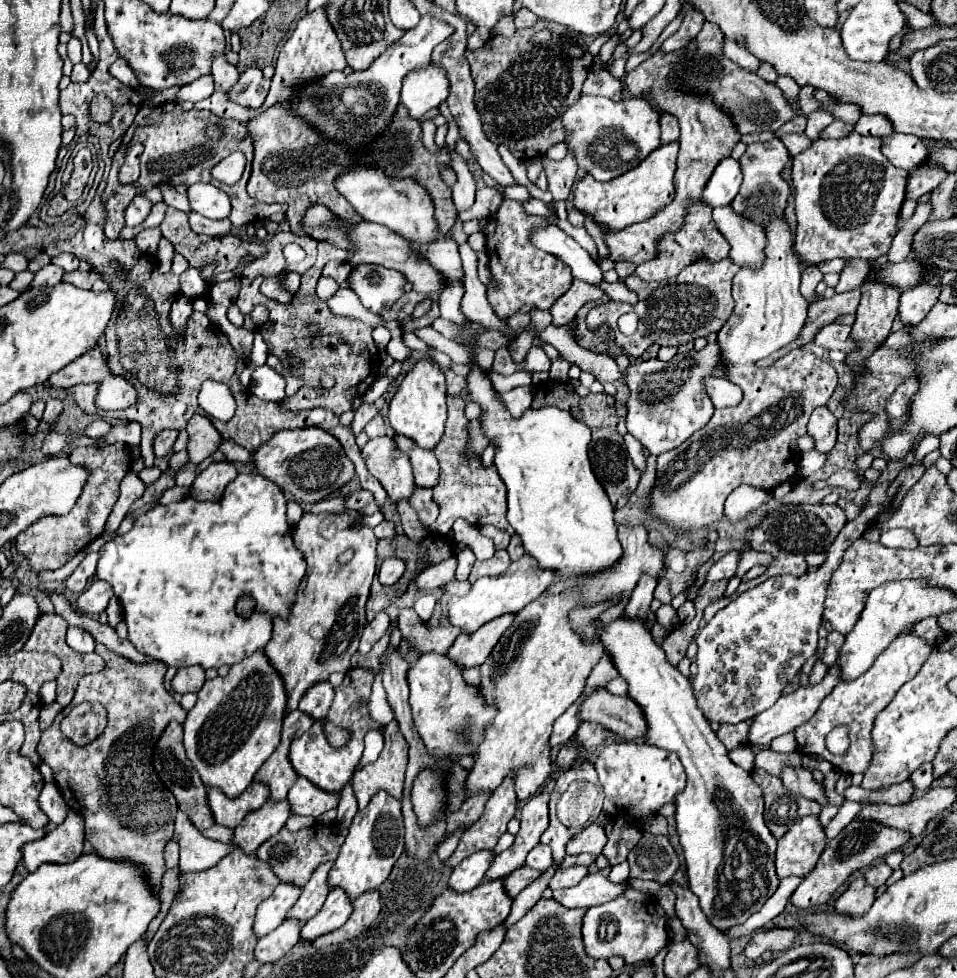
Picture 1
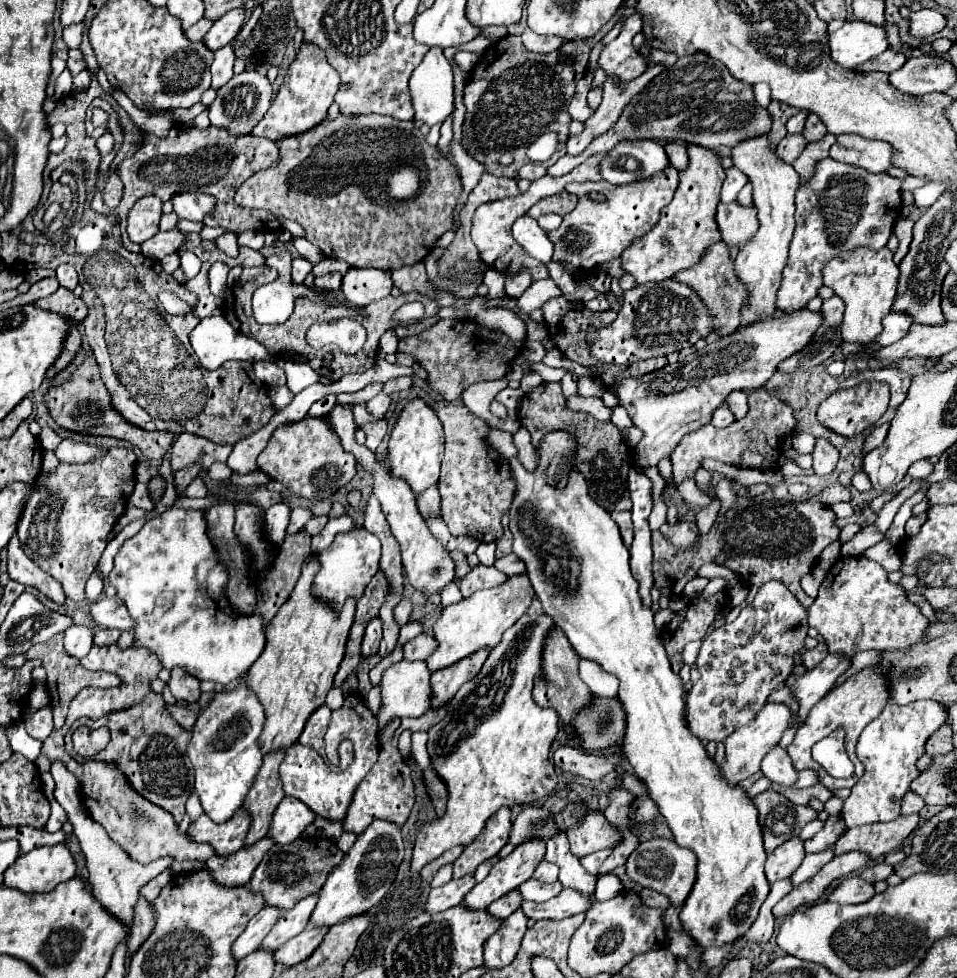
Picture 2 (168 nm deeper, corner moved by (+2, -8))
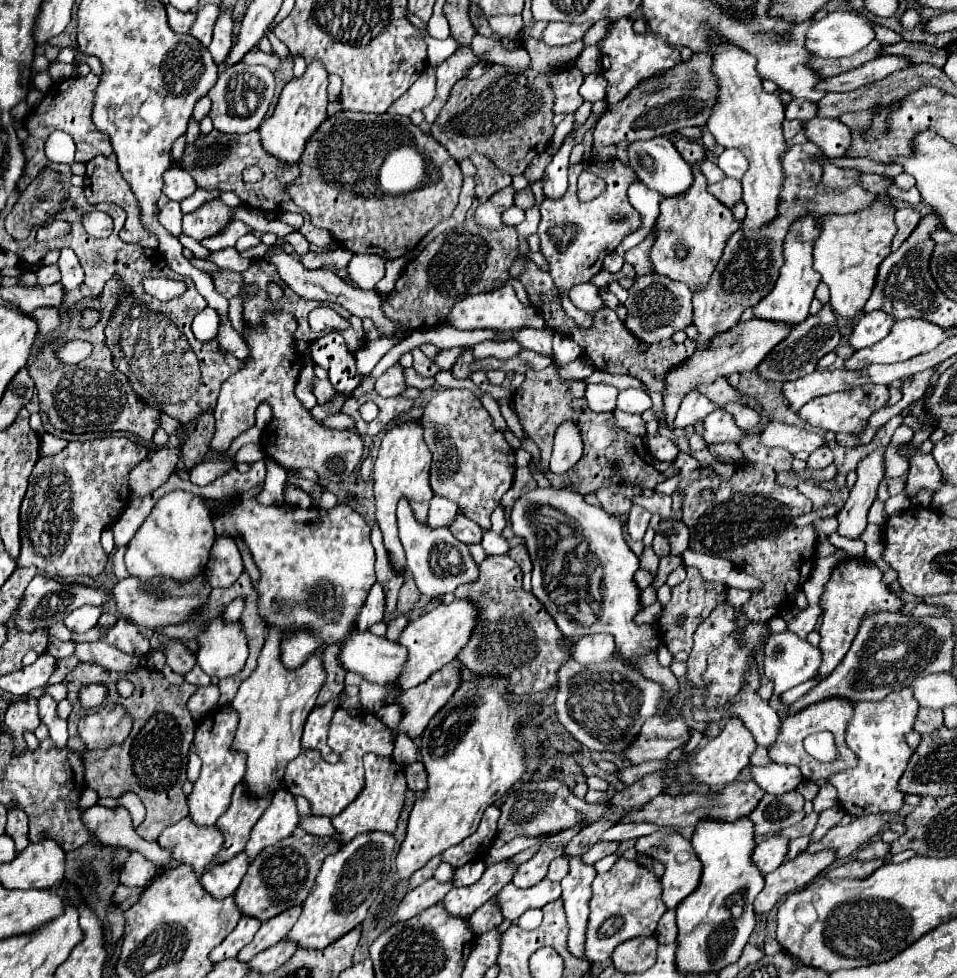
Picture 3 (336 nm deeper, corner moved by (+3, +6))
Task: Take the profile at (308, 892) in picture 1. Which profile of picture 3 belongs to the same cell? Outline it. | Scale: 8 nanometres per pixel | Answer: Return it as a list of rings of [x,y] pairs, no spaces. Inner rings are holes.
[[[299,903],[299,905],[293,905],[291,909],[281,911],[279,915],[271,917],[269,921],[265,921],[265,923],[261,925],[261,929],[255,933],[253,941],[251,941],[249,945],[245,945],[237,957],[243,959],[243,961],[251,961],[259,951],[263,951],[263,949],[275,945],[277,941],[285,939],[287,933],[289,933],[289,929],[297,923],[297,919],[299,919],[299,915],[301,915],[301,909],[303,909],[303,907],[301,907],[301,903]]]

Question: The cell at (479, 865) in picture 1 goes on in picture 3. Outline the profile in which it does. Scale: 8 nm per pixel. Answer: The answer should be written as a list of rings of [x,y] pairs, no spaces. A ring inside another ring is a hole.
[[[437,879],[425,881],[423,885],[415,887],[413,891],[409,891],[403,897],[401,905],[395,911],[395,921],[403,921],[403,919],[409,919],[409,917],[415,917],[423,909],[439,903],[451,889],[453,889],[453,881],[447,881],[447,883],[439,883]]]

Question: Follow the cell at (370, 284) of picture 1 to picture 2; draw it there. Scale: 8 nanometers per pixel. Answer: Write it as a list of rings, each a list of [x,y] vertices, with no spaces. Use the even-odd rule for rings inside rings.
[[[350,267],[342,279],[342,293],[346,301],[360,307],[388,297],[390,291],[392,291],[390,271]]]

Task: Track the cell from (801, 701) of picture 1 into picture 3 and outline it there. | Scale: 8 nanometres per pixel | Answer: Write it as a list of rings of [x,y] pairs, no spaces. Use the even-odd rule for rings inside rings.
[[[729,719],[727,725],[723,727],[723,731],[713,737],[703,749],[699,749],[691,761],[691,775],[695,783],[707,785],[707,787],[717,787],[717,785],[725,785],[737,779],[737,775],[741,773],[743,767],[749,765],[749,759],[753,755],[753,751],[757,749],[757,743],[753,739],[753,735],[749,733],[749,729],[737,719]]]

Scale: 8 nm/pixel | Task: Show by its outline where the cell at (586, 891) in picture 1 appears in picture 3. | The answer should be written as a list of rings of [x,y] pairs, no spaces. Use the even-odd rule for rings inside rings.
[[[543,879],[541,883],[529,889],[519,889],[513,883],[509,883],[499,891],[497,897],[499,897],[499,907],[503,911],[503,917],[515,921],[527,909],[541,909],[547,903],[557,901],[559,895],[561,895],[559,883]]]

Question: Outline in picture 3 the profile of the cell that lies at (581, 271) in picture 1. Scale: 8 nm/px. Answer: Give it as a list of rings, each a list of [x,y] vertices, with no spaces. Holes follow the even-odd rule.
[[[509,207],[507,211],[505,211],[505,223],[507,225],[519,225],[521,221],[525,221],[525,211],[521,209],[521,207]]]

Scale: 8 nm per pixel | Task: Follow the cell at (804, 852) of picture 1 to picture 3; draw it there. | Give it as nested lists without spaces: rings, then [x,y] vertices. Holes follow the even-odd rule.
[[[771,835],[755,847],[753,861],[767,875],[787,859],[787,851],[789,851],[789,839],[781,835]]]

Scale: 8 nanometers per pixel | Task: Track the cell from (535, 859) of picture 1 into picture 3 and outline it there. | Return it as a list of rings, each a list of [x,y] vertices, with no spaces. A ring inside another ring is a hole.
[[[557,857],[557,859],[551,861],[547,877],[549,877],[551,881],[561,881],[561,879],[565,877],[565,871],[569,871],[569,865],[567,865],[565,857]]]

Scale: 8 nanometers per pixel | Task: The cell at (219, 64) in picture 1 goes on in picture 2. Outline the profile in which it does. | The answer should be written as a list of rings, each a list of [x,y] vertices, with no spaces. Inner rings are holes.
[[[226,45],[226,47],[222,47],[222,49],[218,49],[214,53],[214,61],[210,65],[212,89],[220,89],[224,83],[228,83],[228,79],[234,75],[232,65],[234,65],[234,49],[232,49],[232,45]]]

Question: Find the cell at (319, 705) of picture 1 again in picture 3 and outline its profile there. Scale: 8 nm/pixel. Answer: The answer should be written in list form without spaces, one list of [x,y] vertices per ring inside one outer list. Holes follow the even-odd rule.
[[[329,701],[321,707],[315,707],[309,713],[309,717],[305,721],[305,729],[303,729],[303,739],[301,739],[303,749],[319,749],[323,757],[333,753],[327,745],[327,729],[329,729],[329,721],[331,721],[335,709],[337,709],[337,703]]]

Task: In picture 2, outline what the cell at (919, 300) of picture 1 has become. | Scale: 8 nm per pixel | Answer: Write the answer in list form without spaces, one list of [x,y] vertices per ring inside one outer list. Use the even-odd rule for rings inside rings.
[[[888,313],[884,319],[882,319],[882,333],[878,335],[878,339],[874,341],[878,347],[886,347],[886,345],[892,345],[896,343],[898,339],[902,339],[906,335],[906,331],[910,329],[912,325],[912,319],[904,313]]]

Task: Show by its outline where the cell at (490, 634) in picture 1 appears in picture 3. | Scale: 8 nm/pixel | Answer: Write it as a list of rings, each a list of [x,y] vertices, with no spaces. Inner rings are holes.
[[[453,661],[443,669],[435,671],[427,681],[421,685],[403,691],[399,703],[407,709],[403,721],[395,727],[397,733],[407,733],[409,737],[419,737],[431,717],[445,705],[445,701],[455,693],[457,685],[461,683],[461,673],[465,665],[461,661]]]

